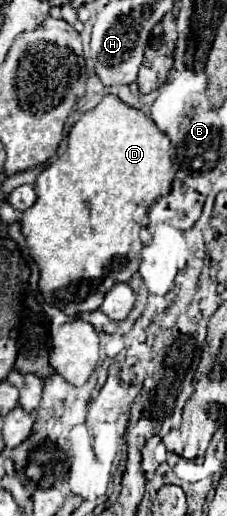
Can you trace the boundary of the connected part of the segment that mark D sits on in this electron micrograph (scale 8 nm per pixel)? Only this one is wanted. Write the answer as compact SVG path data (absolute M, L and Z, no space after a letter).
M106 96L94 110L88 110L80 116L80 120L72 126L72 130L68 132L68 148L66 152L56 160L56 164L44 168L34 184L34 192L36 192L36 202L34 206L30 206L24 214L22 214L22 222L20 222L20 230L26 238L26 248L30 250L32 260L36 262L36 266L40 268L40 280L38 280L38 288L44 296L44 300L48 304L54 304L58 310L62 310L68 316L76 316L80 312L92 312L96 310L106 292L118 284L118 282L128 282L132 278L132 274L138 270L138 262L140 262L140 250L142 250L142 240L138 236L140 228L146 224L146 216L148 216L148 208L152 206L152 202L156 202L156 198L164 196L170 192L172 188L172 180L174 180L174 168L172 168L172 158L170 158L170 140L164 132L160 132L156 128L156 124L142 114L136 108L126 106L122 100L118 100L116 96Z

